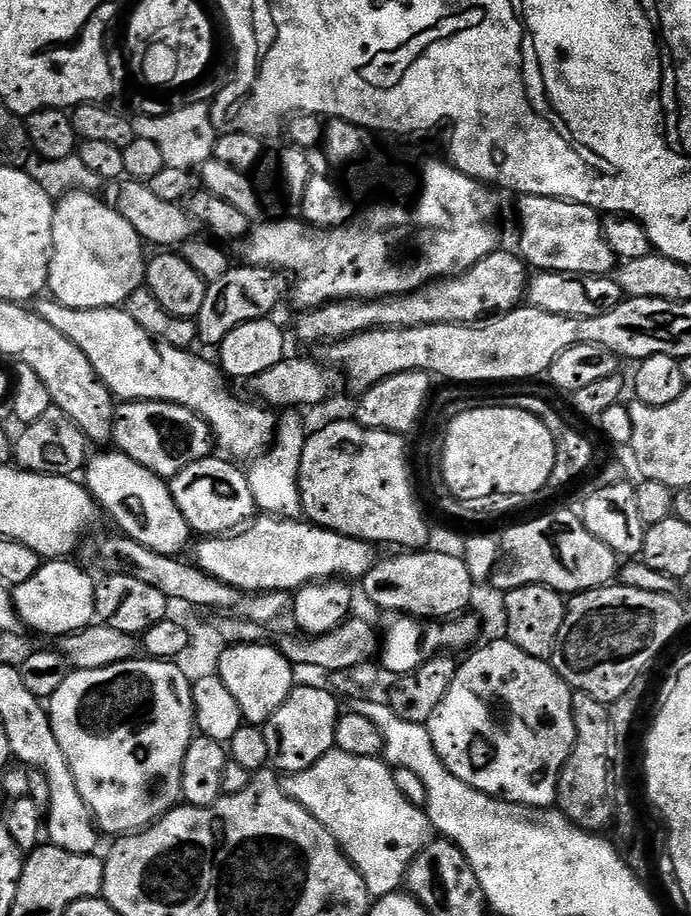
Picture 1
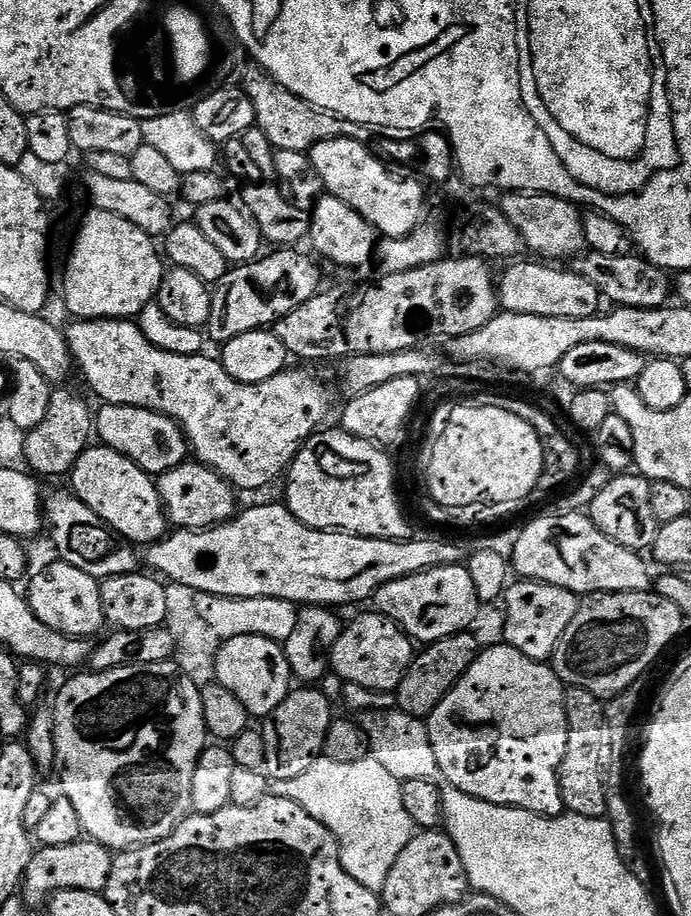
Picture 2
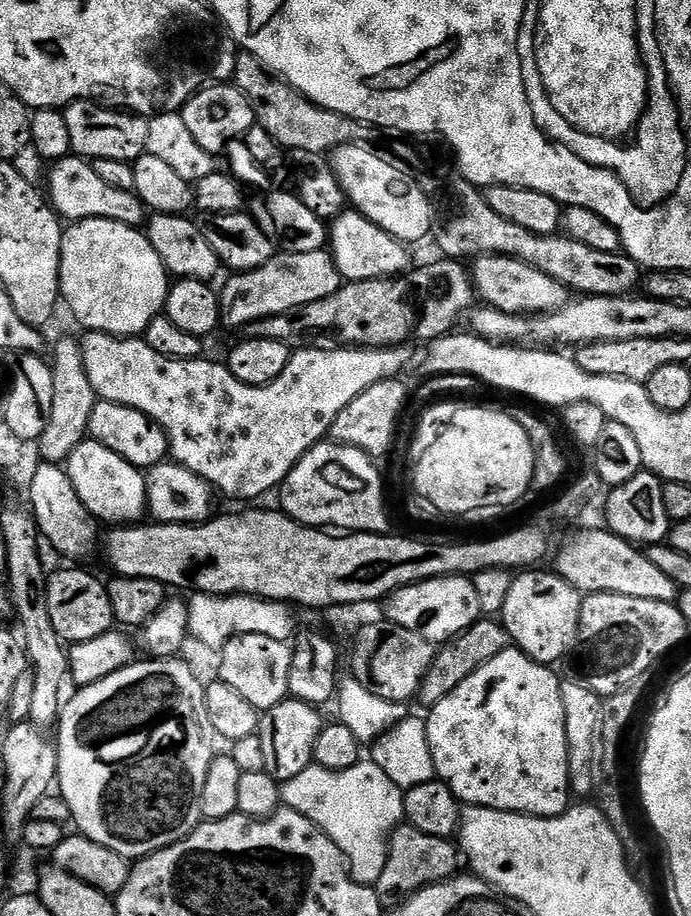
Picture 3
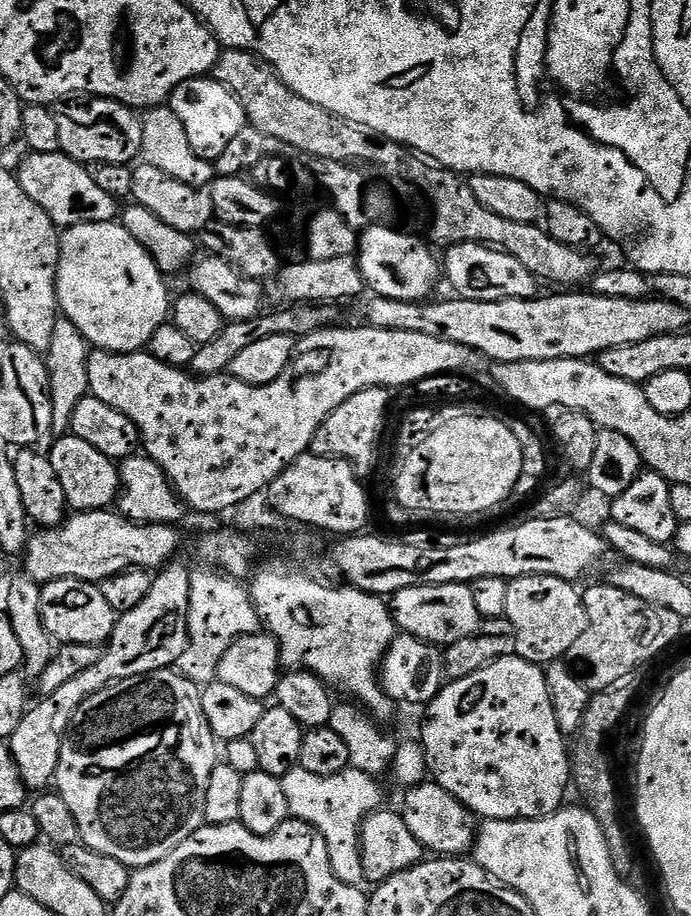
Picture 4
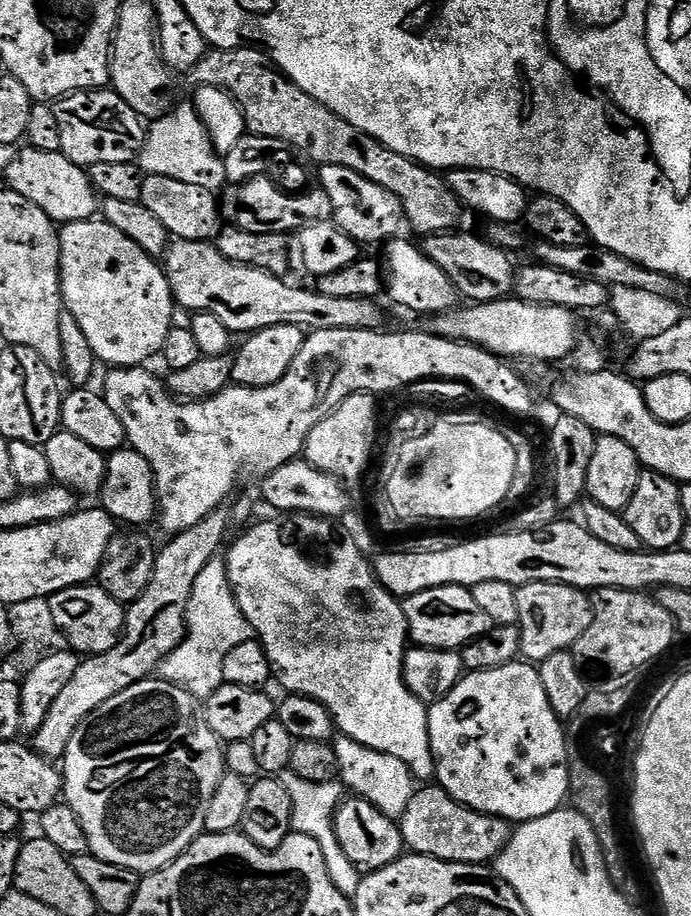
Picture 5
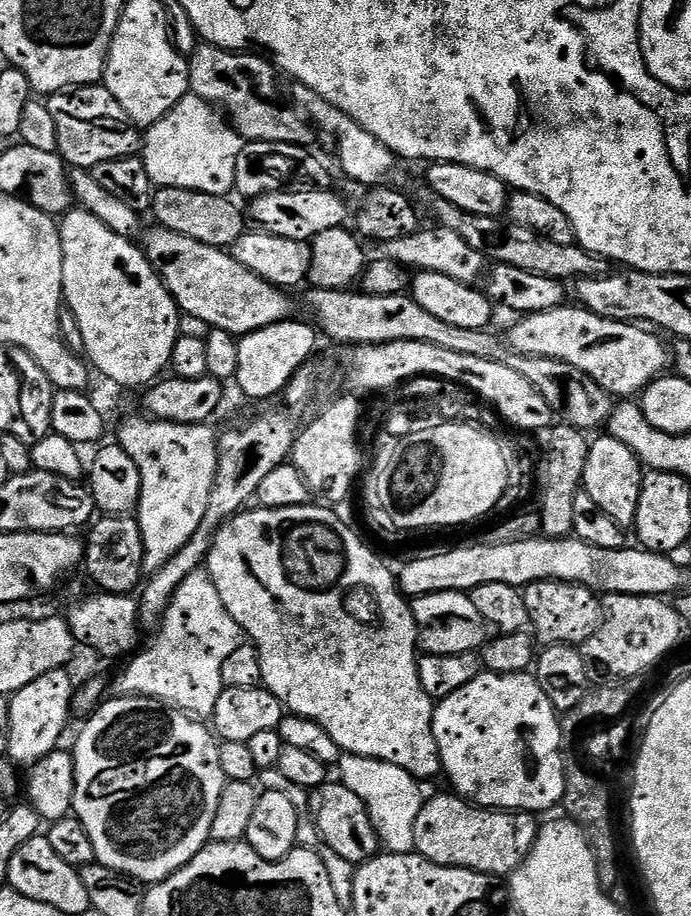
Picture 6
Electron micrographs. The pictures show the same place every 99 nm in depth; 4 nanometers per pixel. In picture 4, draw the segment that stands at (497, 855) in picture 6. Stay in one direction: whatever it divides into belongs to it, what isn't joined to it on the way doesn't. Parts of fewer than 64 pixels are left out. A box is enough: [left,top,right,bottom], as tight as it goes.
[402,782,478,858]

